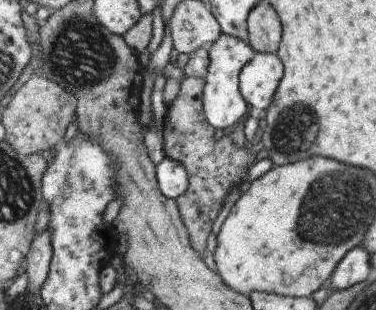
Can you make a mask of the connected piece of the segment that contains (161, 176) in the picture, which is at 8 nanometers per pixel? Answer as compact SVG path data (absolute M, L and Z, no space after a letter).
M165 158L156 169L156 181L165 197L178 200L187 193L190 178L186 167L174 159Z

